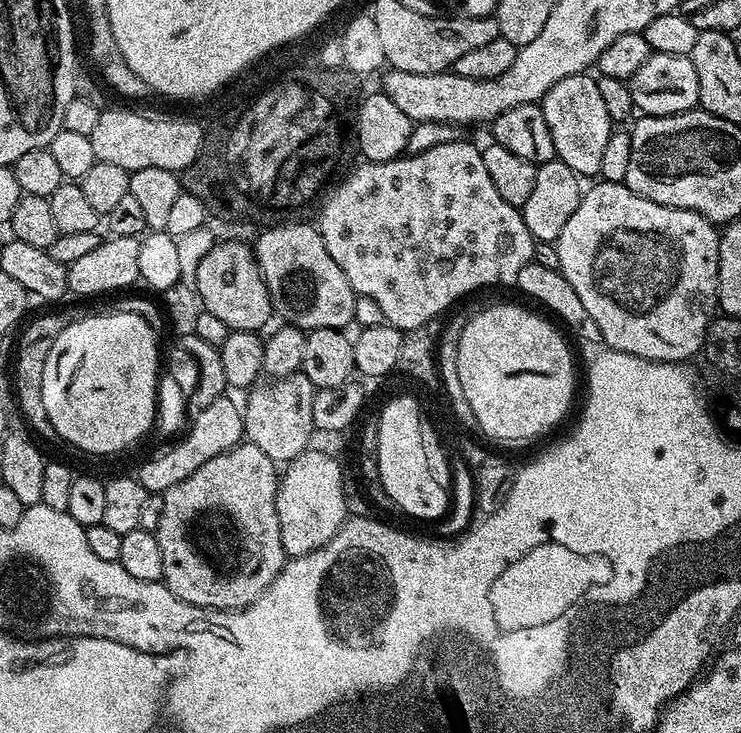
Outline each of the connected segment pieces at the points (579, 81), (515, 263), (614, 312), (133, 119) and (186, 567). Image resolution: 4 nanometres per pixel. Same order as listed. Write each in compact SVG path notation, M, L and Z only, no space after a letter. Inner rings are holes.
M592 74L562 78L562 82L554 82L554 86L550 86L542 101L546 126L550 126L550 134L554 137L556 159L566 162L566 166L570 166L570 170L574 170L581 178L600 176L602 153L614 131L596 81L597 77Z
M461 138L449 144L434 146L423 152L421 156L401 154L395 160L361 163L361 168L353 167L343 177L345 180L332 193L330 193L331 191L327 193L327 196L329 195L328 201L325 202L324 209L321 210L320 208L318 212L318 216L320 214L318 227L322 242L326 242L326 250L330 250L330 258L334 258L334 262L338 262L338 266L342 266L342 270L346 274L350 286L356 291L357 297L372 298L382 309L385 321L405 333L414 331L416 327L421 327L436 317L443 317L453 307L451 304L455 300L460 300L463 296L478 291L479 288L492 288L495 284L515 285L518 270L522 270L522 266L531 264L534 260L534 241L530 230L526 230L523 211L510 206L510 202L504 201L498 195L498 189L494 186L490 173L486 171L486 162L482 162L481 149L467 144L466 140Z
M596 182L592 189L585 191L580 197L578 210L570 214L566 227L562 234L554 241L558 250L558 271L574 286L574 294L582 298L582 306L586 306L586 314L598 322L601 341L613 352L625 352L634 354L638 358L647 360L661 360L667 364L691 361L691 356L701 351L704 347L704 335L708 333L708 325L712 323L718 312L718 250L720 249L720 232L717 225L706 219L702 214L694 210L682 210L662 206L658 202L650 202L638 194L631 192L623 184L609 184L607 182Z
M112 108L101 111L98 118L98 126L92 131L92 145L97 160L110 162L113 166L122 166L130 174L138 170L146 170L146 166L159 166L161 170L170 170L180 174L194 162L194 158L200 151L202 140L200 135L205 132L198 126L197 121L191 118L184 120L163 120L160 116L143 116L140 112L127 112L124 108Z
M241 442L218 454L218 458L210 458L190 478L182 478L178 486L170 486L170 490L162 493L164 501L160 504L160 521L154 526L154 533L162 552L162 583L178 599L199 608L239 610L253 604L273 584L286 567L276 513L277 483L277 461L262 454L258 446Z

